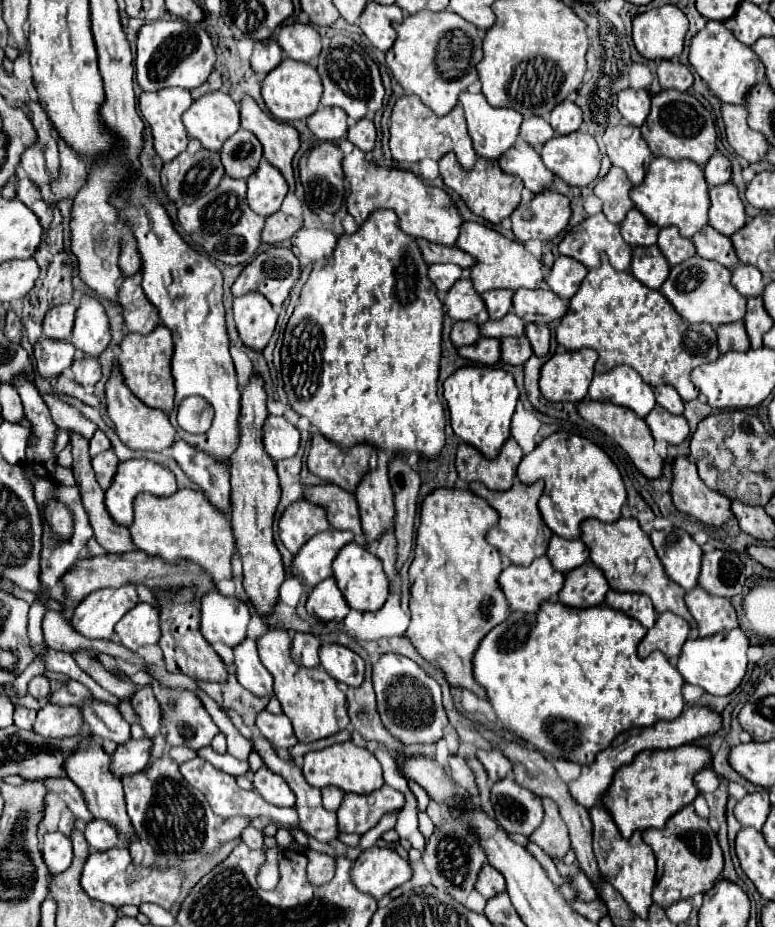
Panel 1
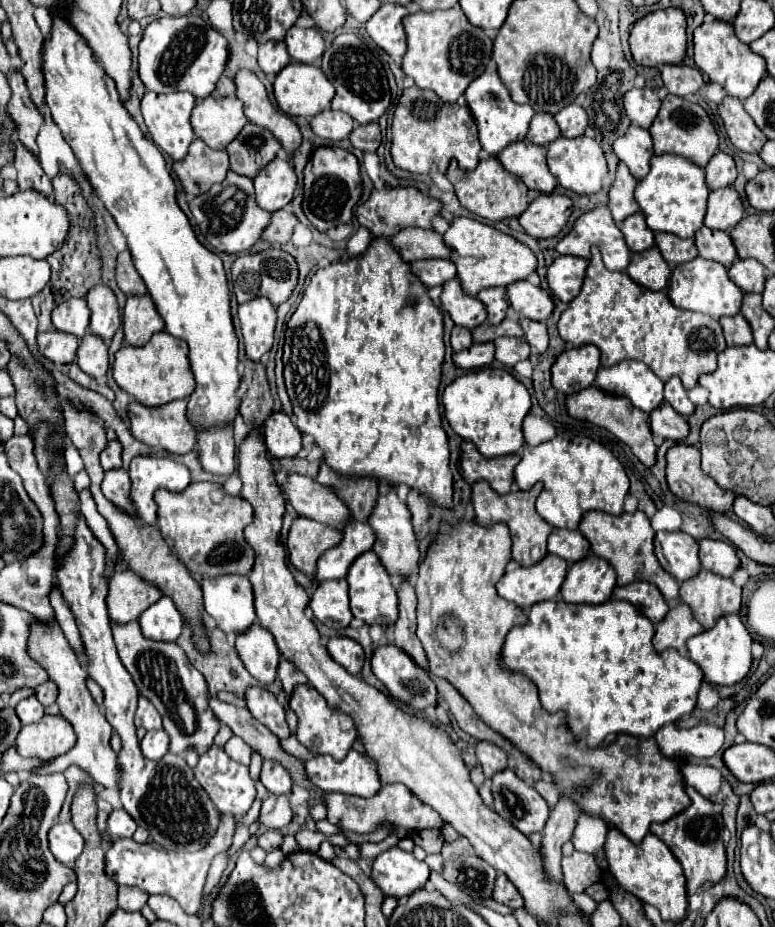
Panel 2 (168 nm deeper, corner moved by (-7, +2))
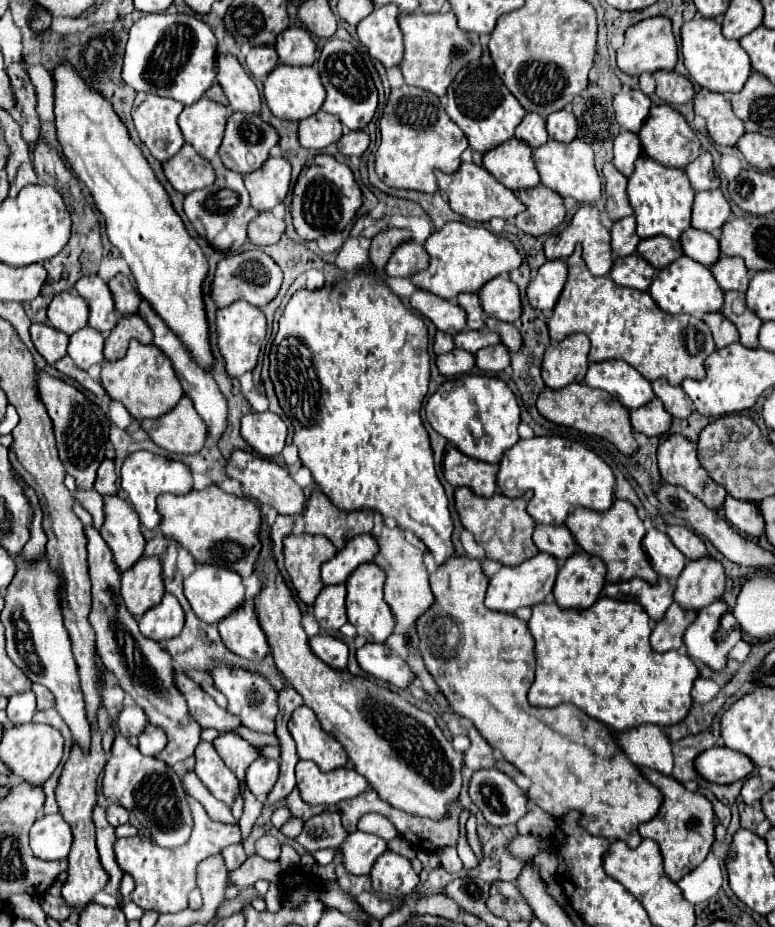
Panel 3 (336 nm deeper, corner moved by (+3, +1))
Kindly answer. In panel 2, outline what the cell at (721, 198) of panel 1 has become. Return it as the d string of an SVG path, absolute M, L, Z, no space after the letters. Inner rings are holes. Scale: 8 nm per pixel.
M731 186L719 188L709 194L707 214L703 224L707 224L707 228L713 228L713 230L729 232L733 226L739 224L739 220L743 218L743 212L745 210L739 194Z

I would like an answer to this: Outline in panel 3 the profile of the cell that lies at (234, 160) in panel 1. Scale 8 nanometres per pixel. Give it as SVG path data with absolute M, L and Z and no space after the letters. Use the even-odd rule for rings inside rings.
M233 113L227 119L219 157L227 169L247 175L265 163L269 149L277 145L277 141L277 131L269 123L261 121L261 117Z

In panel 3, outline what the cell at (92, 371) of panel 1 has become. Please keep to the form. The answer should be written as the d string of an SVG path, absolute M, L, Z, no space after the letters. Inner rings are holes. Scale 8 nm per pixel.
M83 327L73 333L69 337L69 357L75 367L87 371L91 365L103 363L103 341L105 337L91 327Z

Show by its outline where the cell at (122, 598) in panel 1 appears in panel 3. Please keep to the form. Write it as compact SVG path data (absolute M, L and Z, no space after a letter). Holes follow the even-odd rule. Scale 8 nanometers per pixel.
M141 557L131 569L121 573L121 597L133 617L157 605L165 593L161 565L153 557Z

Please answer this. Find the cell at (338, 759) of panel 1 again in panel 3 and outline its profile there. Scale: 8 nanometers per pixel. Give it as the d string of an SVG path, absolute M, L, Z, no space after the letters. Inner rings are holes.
M299 761L295 773L301 797L311 805L333 805L343 799L353 799L361 795L369 785L355 769L341 767L323 773L313 761Z

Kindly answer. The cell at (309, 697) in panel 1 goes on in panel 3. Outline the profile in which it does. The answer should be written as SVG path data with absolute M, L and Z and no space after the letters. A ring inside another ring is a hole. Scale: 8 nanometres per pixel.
M301 705L293 711L289 731L297 743L299 759L315 761L321 771L345 767L347 755L343 745L337 739L333 739L331 733L323 731L315 713L307 705Z

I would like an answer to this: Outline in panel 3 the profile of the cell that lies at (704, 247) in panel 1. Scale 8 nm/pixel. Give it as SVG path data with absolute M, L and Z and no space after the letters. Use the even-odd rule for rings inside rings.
M689 227L681 235L681 245L683 245L683 251L687 257L695 259L697 263L701 263L705 267L711 267L721 255L719 241L711 233L699 231L695 227Z

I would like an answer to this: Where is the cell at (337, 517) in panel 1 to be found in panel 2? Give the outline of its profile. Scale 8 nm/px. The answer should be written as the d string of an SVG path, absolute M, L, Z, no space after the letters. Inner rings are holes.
M289 474L287 480L279 486L285 500L303 518L311 518L315 522L321 522L333 528L339 528L349 520L347 506L339 502L339 498L333 494L331 488L325 490L325 486L321 486L313 478Z

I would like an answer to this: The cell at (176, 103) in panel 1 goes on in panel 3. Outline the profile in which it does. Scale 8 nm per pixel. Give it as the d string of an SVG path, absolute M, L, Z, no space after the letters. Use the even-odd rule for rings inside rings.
M137 93L131 115L139 139L151 151L155 159L169 161L185 143L177 117L183 111L183 103L169 97Z

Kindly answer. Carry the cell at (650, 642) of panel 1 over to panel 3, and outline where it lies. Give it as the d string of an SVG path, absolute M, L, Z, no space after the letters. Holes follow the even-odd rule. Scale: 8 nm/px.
M673 603L665 617L655 623L651 631L651 649L657 653L665 653L671 649L681 649L685 629L695 621L695 611L685 611L677 603Z

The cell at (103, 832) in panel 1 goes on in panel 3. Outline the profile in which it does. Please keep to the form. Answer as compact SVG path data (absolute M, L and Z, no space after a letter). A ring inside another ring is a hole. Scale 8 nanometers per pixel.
M111 803L111 805L107 807L107 821L109 821L109 825L111 825L111 827L125 825L125 823L129 823L129 813L127 813L121 805Z

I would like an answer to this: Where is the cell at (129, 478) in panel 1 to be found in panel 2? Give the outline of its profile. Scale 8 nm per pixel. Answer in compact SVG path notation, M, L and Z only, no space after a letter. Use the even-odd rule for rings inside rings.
M155 456L133 458L129 476L133 482L131 498L137 506L139 518L147 524L155 524L157 520L157 504L153 500L153 494L159 488L181 492L191 484L191 472L185 464Z

